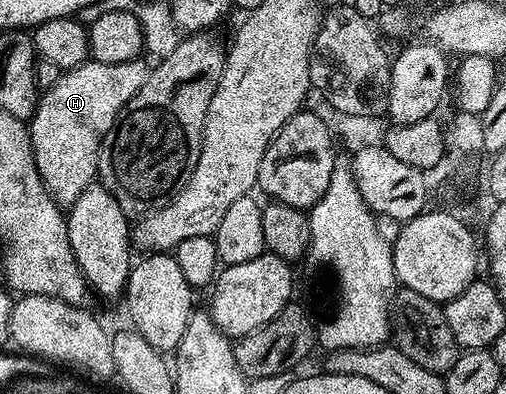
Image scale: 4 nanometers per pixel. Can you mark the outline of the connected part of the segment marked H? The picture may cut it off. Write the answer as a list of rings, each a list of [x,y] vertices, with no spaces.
[[[141,58],[119,63],[96,63],[87,61],[71,71],[62,71],[59,80],[51,88],[41,92],[38,107],[34,110],[33,117],[28,120],[30,129],[30,144],[34,150],[36,169],[48,189],[48,193],[59,207],[68,209],[95,182],[98,174],[98,154],[100,145],[112,129],[118,114],[136,97],[136,93],[144,85],[148,74],[148,67],[142,64]]]

